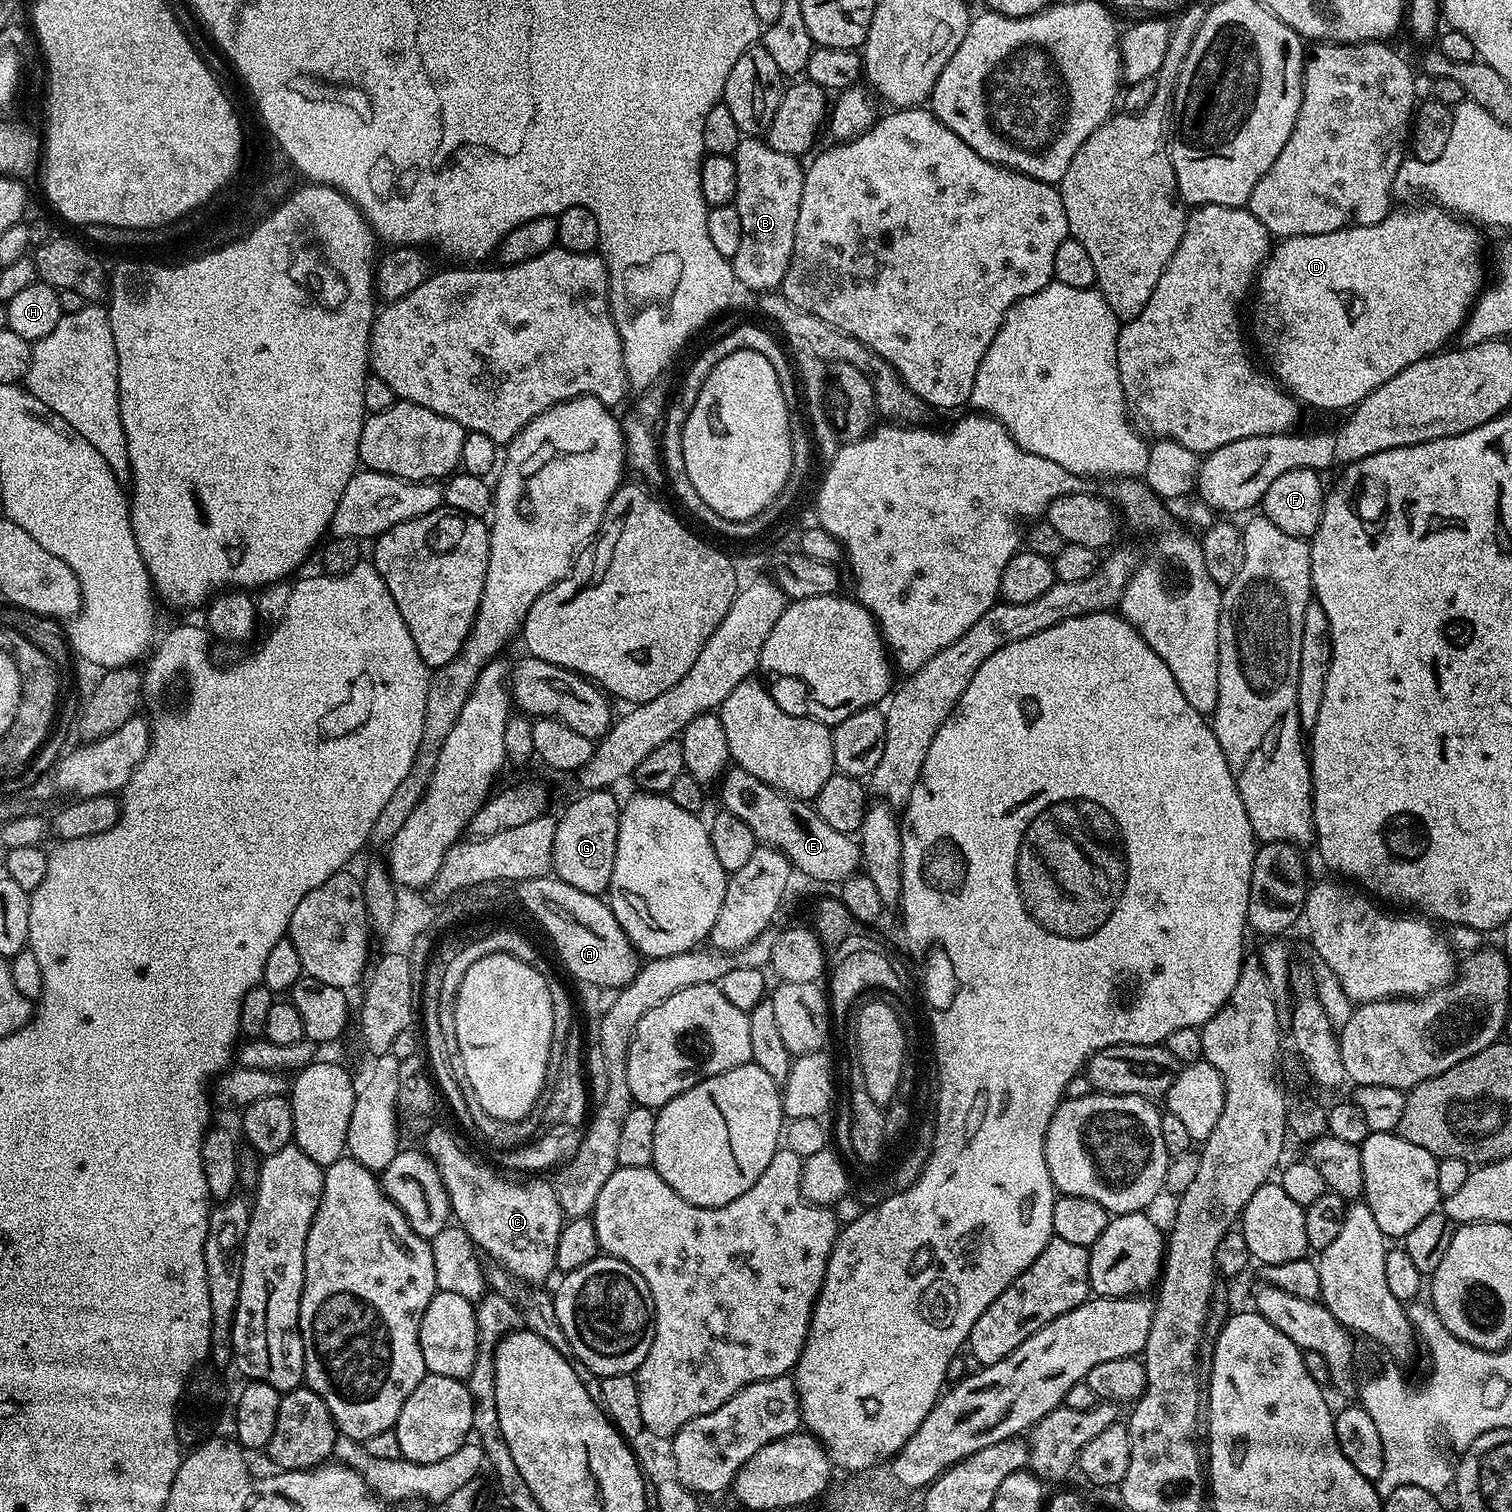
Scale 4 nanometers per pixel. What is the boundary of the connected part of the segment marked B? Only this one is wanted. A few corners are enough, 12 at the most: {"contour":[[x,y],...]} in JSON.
{"contour":[[741,139],[734,206],[741,289],[783,285],[806,168]]}

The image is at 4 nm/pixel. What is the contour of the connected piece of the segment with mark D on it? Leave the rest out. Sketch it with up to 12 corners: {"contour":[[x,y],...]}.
{"contour":[[1439,206],[1283,237],[1252,332],[1301,405],[1351,410],[1485,287]]}

